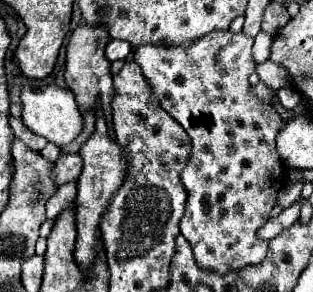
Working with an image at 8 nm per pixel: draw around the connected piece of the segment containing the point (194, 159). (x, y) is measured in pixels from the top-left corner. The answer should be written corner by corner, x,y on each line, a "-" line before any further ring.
224,30
210,32
186,48
148,44
134,50
134,60
142,68
142,74
148,86
152,86
160,106
180,122
192,140
190,162
180,176
188,192
180,232
190,242
198,266
216,274
242,270
244,266
260,264
264,260
264,254
268,254
268,242
260,240
256,230
268,222
270,210
276,206
278,192
288,182
286,166
276,154
276,134
280,134
284,120
270,106
260,106
260,102
250,94
248,76
256,68
252,60
252,44
254,40
242,32
232,34
230,30

